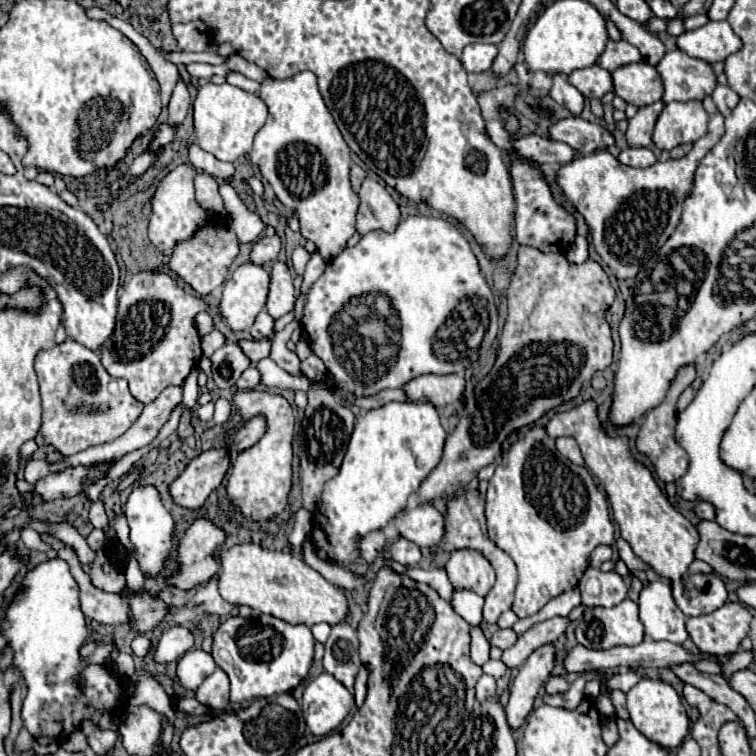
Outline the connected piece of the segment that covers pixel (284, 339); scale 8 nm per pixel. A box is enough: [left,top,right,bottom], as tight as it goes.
[270,321,302,377]

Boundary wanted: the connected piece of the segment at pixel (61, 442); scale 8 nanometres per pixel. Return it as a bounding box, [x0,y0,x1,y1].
[34,339,144,455]

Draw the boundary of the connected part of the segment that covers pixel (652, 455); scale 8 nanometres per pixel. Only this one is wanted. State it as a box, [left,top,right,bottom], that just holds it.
[636,365,696,483]

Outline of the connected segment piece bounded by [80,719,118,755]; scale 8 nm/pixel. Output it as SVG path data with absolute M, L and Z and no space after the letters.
M84 719L82 725L80 725L82 733L86 735L86 741L88 745L100 755L100 753L106 753L108 749L114 747L118 735L114 731L108 731L108 729L100 729L98 723L94 723L92 719Z

